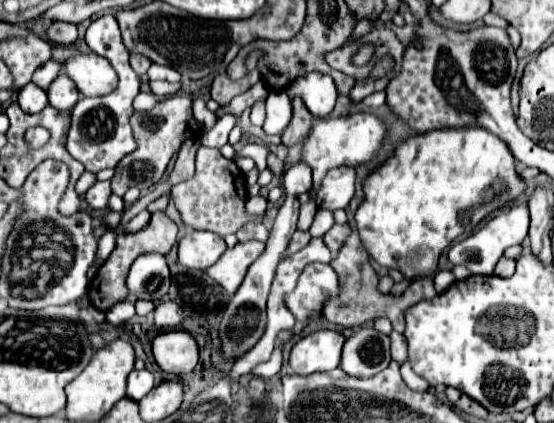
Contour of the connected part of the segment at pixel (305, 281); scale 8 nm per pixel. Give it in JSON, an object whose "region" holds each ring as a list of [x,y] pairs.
{"region":[[[309,263],[297,281],[297,287],[287,293],[283,301],[297,321],[317,323],[323,319],[325,301],[335,299],[337,293],[339,279],[335,269],[325,263]]]}

